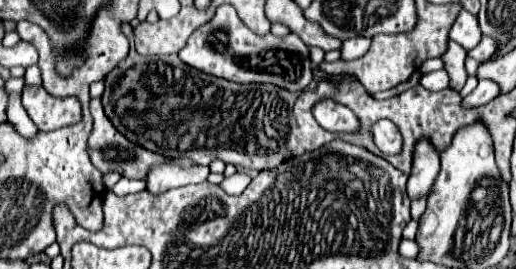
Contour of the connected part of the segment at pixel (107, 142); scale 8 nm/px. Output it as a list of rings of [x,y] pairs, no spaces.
[[[93,97],[90,100],[90,113],[93,115],[93,131],[91,131],[91,139],[89,139],[89,157],[91,163],[101,171],[117,171],[121,177],[145,177],[149,167],[155,163],[163,163],[169,161],[167,157],[161,157],[157,153],[151,153],[139,145],[133,145],[131,141],[127,141],[113,125],[111,121],[105,117],[101,98]]]

